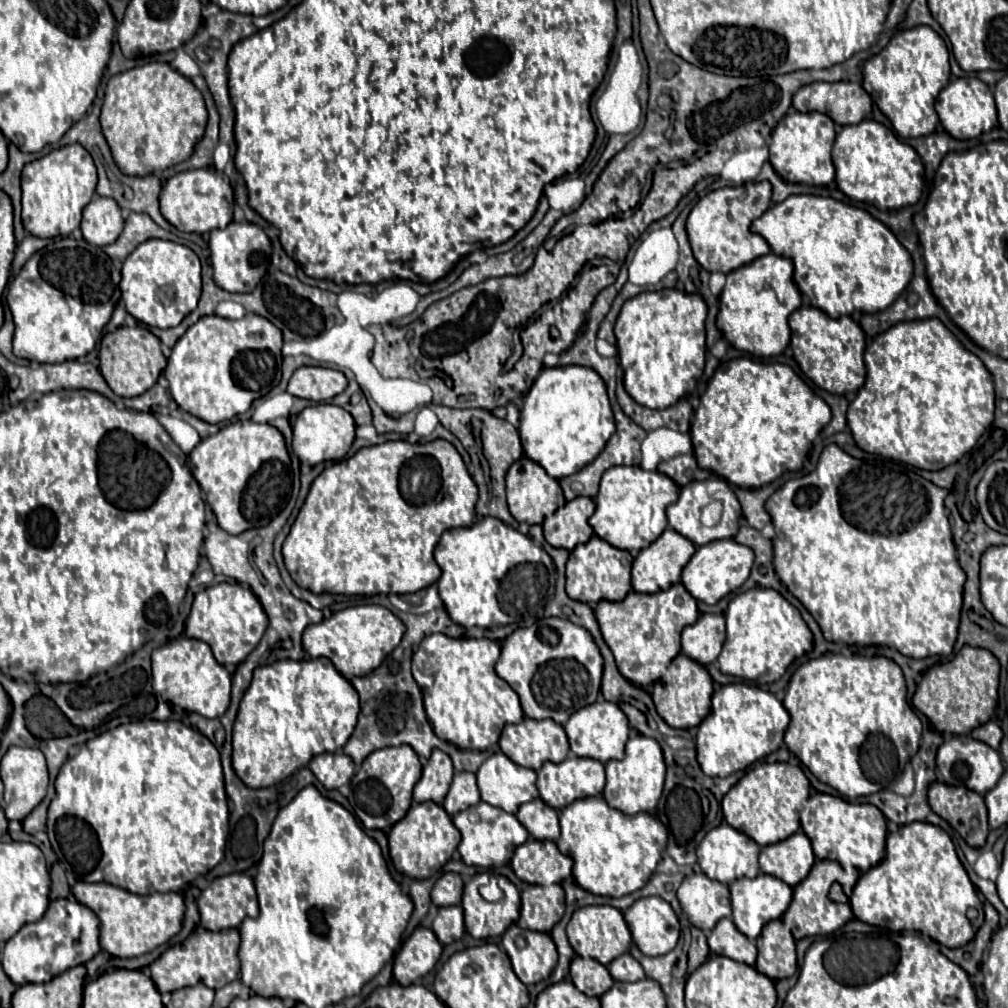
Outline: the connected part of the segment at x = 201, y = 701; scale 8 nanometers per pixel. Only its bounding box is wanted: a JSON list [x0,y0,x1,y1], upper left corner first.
[152,635,230,719]

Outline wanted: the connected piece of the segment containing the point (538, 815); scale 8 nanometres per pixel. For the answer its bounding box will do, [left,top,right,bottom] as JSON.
[516,799,560,841]

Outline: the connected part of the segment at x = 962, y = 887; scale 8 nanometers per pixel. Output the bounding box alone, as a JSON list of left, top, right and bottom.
[850,821,984,949]

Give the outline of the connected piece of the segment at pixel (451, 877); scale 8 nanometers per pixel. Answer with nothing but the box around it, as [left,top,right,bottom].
[432,873,464,907]

